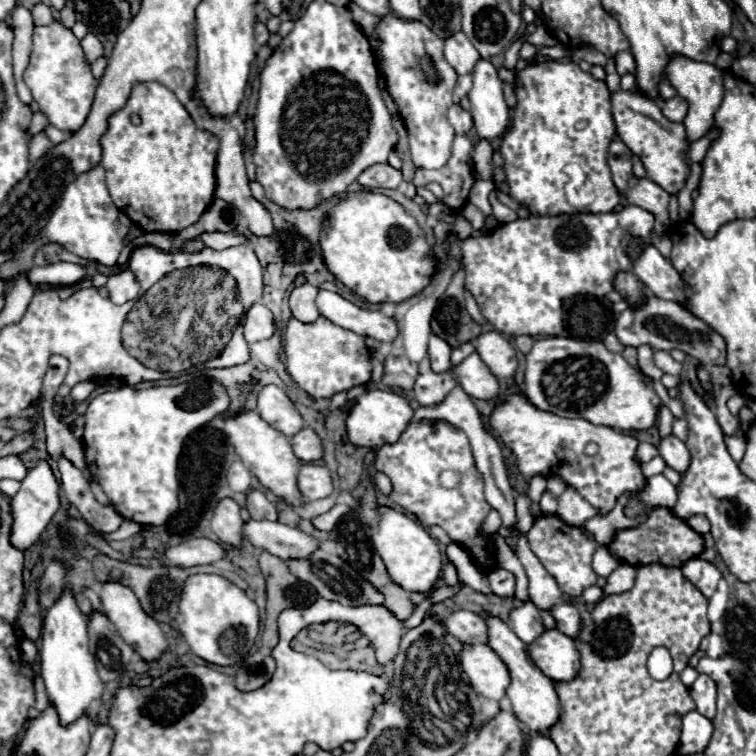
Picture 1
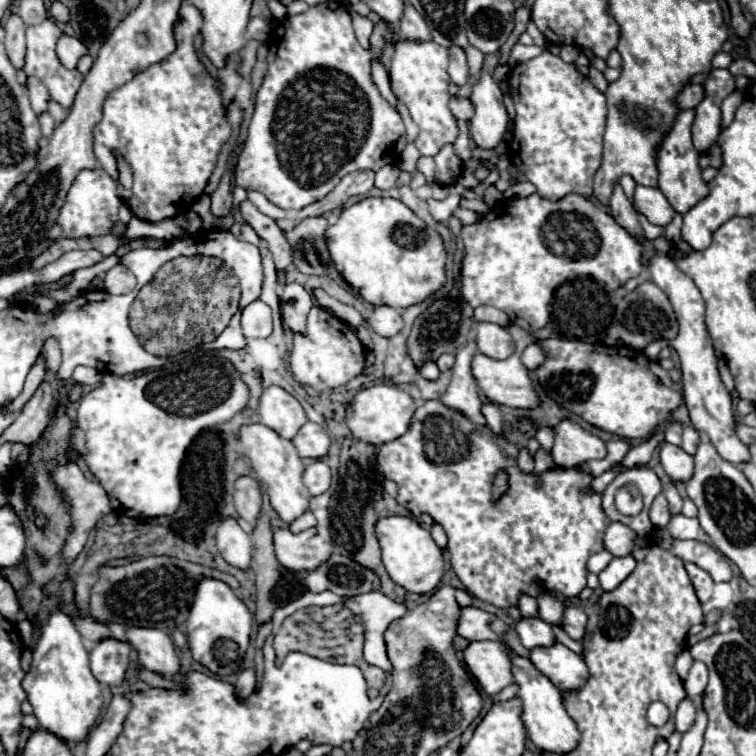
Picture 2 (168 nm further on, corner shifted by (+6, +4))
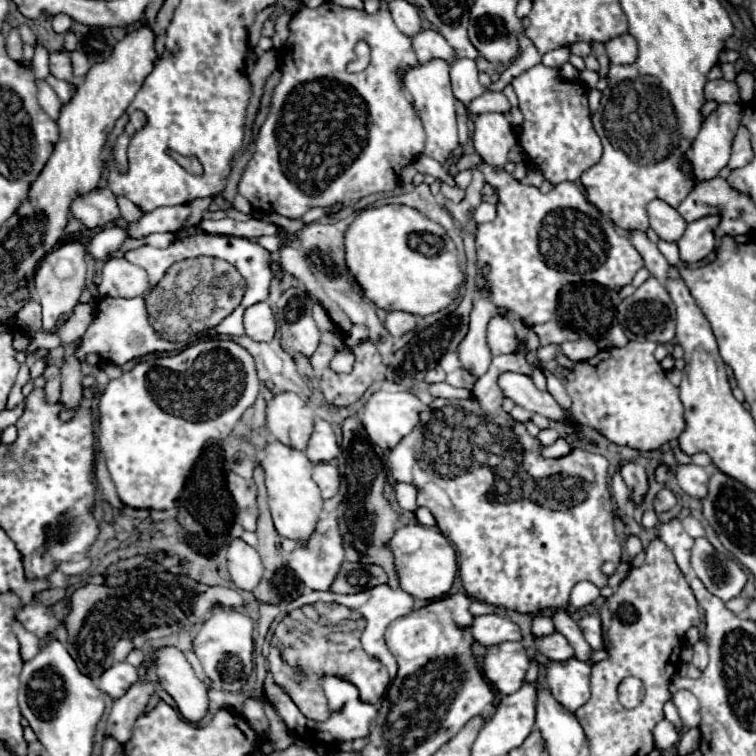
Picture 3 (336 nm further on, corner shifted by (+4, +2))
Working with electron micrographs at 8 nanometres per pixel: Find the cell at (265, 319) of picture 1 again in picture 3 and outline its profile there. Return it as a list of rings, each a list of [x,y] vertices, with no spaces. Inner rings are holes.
[[[257,302],[245,310],[245,334],[257,342],[273,340],[275,318],[267,302]]]

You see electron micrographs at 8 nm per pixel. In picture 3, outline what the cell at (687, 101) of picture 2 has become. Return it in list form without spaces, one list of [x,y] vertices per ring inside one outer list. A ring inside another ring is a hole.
[[[709,80],[705,86],[705,98],[707,100],[715,100],[719,104],[723,102],[735,102],[735,104],[743,104],[741,96],[739,96],[739,86],[737,82],[729,82],[729,80]]]

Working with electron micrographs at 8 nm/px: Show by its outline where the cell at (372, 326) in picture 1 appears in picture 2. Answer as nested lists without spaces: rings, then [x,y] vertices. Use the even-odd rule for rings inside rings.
[[[377,306],[371,314],[371,318],[367,318],[367,324],[371,324],[371,328],[379,334],[379,336],[395,336],[401,328],[403,328],[403,320],[399,310],[391,308],[391,306]]]

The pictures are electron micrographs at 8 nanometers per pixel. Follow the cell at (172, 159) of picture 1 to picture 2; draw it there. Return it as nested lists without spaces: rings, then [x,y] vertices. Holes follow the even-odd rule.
[[[183,2],[181,20],[175,28],[175,36],[179,44],[173,56],[169,56],[169,60],[161,64],[149,66],[145,72],[139,72],[131,82],[111,92],[105,100],[103,118],[93,128],[93,150],[99,164],[115,180],[119,196],[131,208],[131,212],[137,218],[147,222],[161,222],[165,218],[181,216],[197,202],[215,168],[219,148],[223,146],[223,142],[227,142],[231,134],[231,126],[227,124],[225,108],[221,104],[221,96],[217,90],[217,82],[205,72],[203,64],[197,60],[197,54],[193,50],[193,36],[199,30],[201,30],[201,14],[191,4]],[[117,154],[131,164],[131,170],[133,170],[131,190],[119,184]]]

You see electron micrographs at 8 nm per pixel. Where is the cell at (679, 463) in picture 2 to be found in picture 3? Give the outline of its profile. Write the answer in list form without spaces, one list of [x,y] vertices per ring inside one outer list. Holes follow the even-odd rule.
[[[683,464],[683,466],[675,468],[675,476],[677,476],[681,490],[685,494],[689,494],[691,498],[703,500],[707,496],[707,484],[709,484],[709,476],[711,476],[711,472],[707,468],[701,468],[695,464]]]

